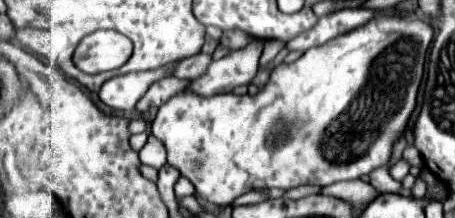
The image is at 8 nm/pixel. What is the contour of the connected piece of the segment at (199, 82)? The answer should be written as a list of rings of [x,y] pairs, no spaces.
[[[252,41],[244,49],[232,51],[230,55],[212,61],[204,75],[190,81],[188,91],[200,97],[212,97],[230,93],[238,85],[248,85],[258,71],[258,59],[262,55],[264,41]]]

